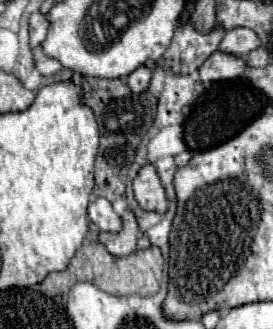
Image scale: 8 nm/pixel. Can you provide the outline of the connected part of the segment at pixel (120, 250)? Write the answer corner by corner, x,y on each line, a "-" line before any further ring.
127,208
123,212
123,228
121,228
121,232
105,232
101,236
101,244
105,244
105,248
115,256
129,256
137,248
139,234
141,234
141,230
139,230
135,212
131,208

